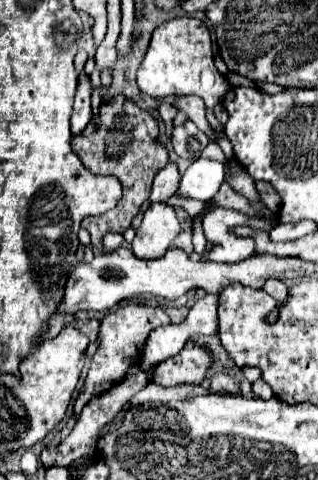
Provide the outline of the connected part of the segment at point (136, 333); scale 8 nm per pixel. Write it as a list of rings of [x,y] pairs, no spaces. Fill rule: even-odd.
[[[126,305],[126,307],[118,307],[116,311],[110,311],[102,321],[100,321],[100,339],[98,339],[98,351],[92,357],[92,365],[90,371],[86,375],[84,387],[74,403],[74,415],[78,417],[82,407],[98,397],[100,393],[104,393],[106,389],[110,389],[112,385],[116,385],[120,379],[124,379],[126,369],[130,359],[136,359],[142,353],[142,347],[146,343],[148,337],[148,329],[156,329],[160,325],[168,325],[170,319],[168,315],[160,309],[160,307],[148,307],[148,305]]]

